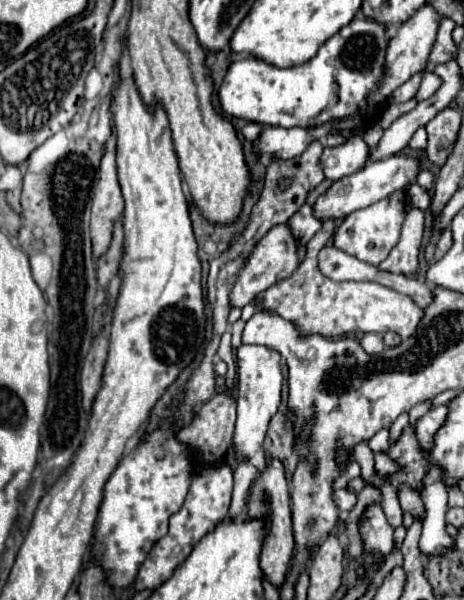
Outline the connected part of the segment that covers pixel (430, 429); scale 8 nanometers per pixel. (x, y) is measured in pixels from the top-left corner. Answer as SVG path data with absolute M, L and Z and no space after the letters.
M437 406L437 408L431 408L425 416L421 416L417 420L415 430L417 430L417 438L419 438L419 442L421 442L423 448L429 448L431 446L435 432L445 422L445 416L447 416L447 406Z

